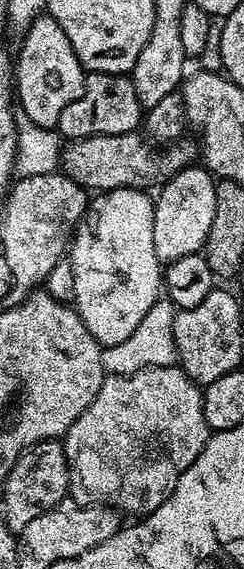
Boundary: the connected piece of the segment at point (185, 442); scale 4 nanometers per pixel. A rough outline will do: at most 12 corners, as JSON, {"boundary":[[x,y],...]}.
{"boundary":[[177,364],[108,375],[68,497],[144,516],[211,431]]}

